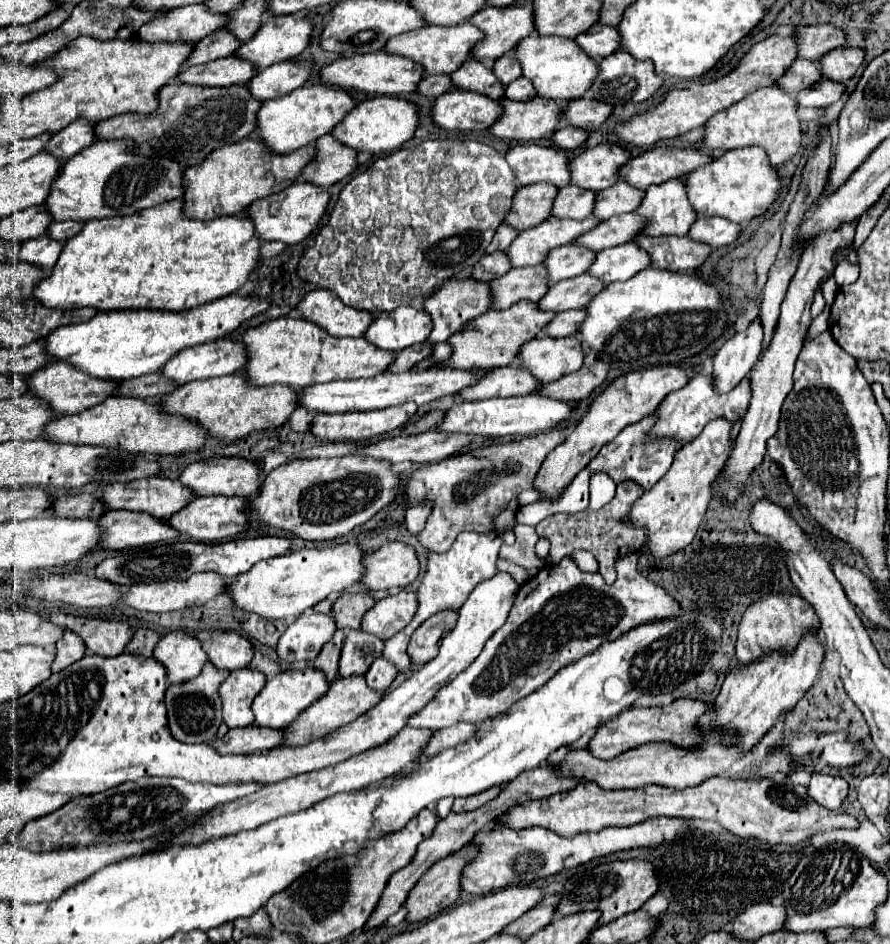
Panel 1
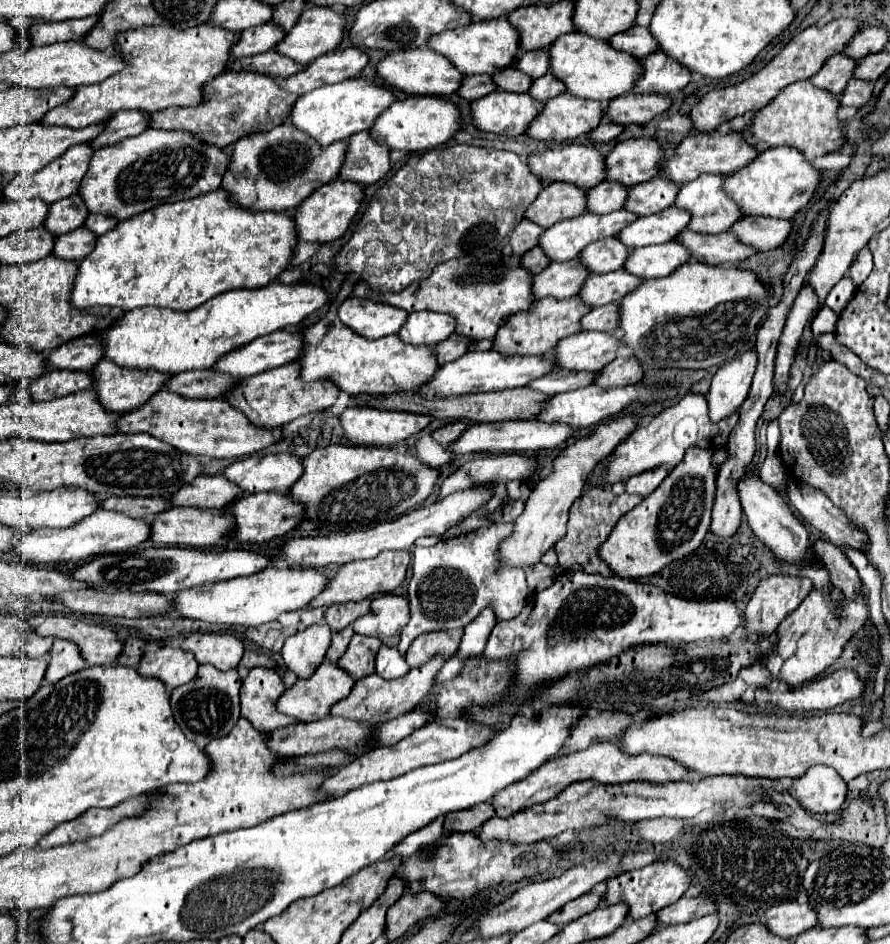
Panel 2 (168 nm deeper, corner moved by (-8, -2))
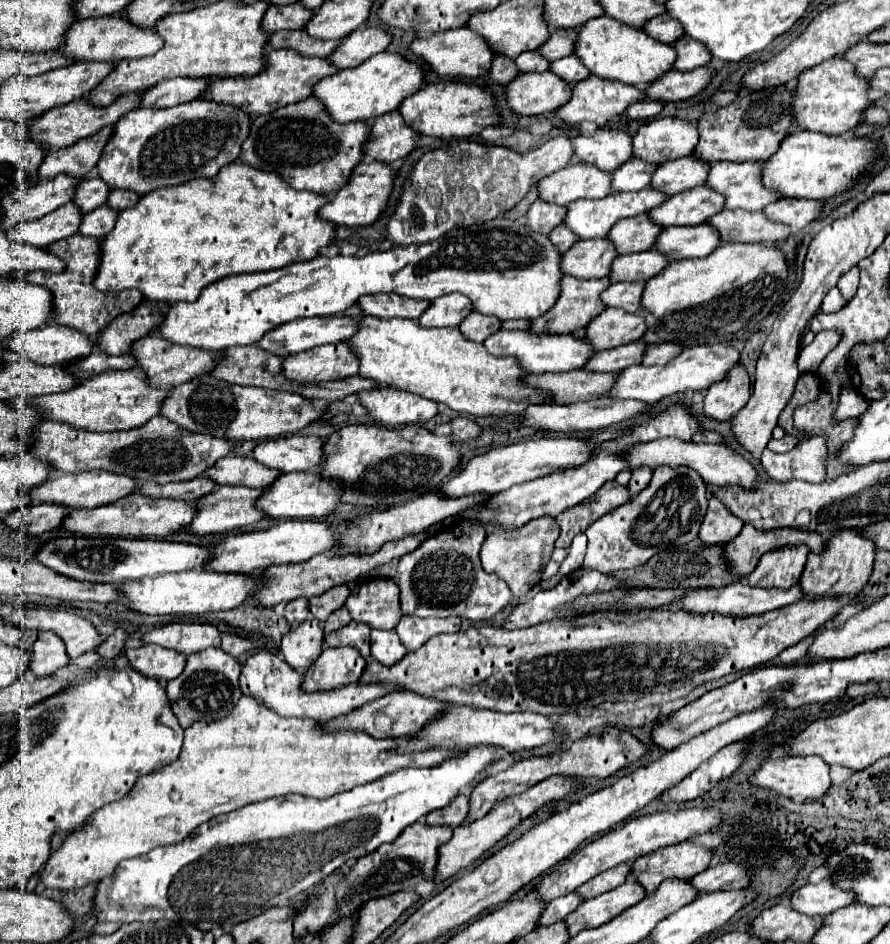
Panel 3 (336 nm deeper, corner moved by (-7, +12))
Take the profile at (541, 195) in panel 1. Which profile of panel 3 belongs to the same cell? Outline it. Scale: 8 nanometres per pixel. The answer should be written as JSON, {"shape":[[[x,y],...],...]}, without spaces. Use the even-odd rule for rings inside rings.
{"shape":[[[571,163],[539,183],[539,197],[555,205],[569,205],[577,199],[601,199],[609,193],[613,193],[611,173],[589,163]]]}

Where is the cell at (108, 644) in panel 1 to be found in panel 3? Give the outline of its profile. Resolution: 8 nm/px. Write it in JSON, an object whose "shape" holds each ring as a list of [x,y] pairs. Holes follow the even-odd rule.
{"shape":[[[25,609],[23,627],[35,629],[35,631],[53,631],[65,643],[65,651],[69,659],[75,659],[81,653],[93,651],[101,643],[99,633],[87,619],[67,611]]]}

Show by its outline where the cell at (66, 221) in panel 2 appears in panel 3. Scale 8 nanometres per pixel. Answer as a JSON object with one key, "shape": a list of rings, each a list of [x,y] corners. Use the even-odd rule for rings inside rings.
{"shape":[[[101,177],[85,179],[83,185],[79,185],[79,189],[75,193],[75,203],[79,205],[79,209],[83,213],[89,213],[107,201],[109,191],[111,191],[109,185]]]}

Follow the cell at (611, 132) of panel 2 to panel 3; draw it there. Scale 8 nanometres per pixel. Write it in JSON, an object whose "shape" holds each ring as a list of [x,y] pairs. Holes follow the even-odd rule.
{"shape":[[[645,99],[641,103],[635,103],[631,105],[631,109],[627,111],[627,117],[629,119],[649,119],[649,117],[657,117],[663,109],[663,101],[651,101],[651,99]]]}

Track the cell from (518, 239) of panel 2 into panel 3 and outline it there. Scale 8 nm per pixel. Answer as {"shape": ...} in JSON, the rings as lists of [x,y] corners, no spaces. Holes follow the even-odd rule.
{"shape":[[[537,199],[527,213],[527,225],[539,233],[549,233],[551,229],[555,229],[565,221],[565,215],[567,215],[567,207]]]}

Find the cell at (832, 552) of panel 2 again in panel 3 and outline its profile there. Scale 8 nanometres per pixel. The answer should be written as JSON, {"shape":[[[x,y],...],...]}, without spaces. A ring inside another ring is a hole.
{"shape":[[[743,525],[741,533],[733,541],[729,541],[729,545],[723,549],[723,559],[737,575],[749,575],[755,569],[759,557],[767,551],[785,545],[805,543],[811,551],[819,553],[823,541],[825,539],[819,533],[811,531],[801,531],[801,529],[759,531],[751,525]]]}

